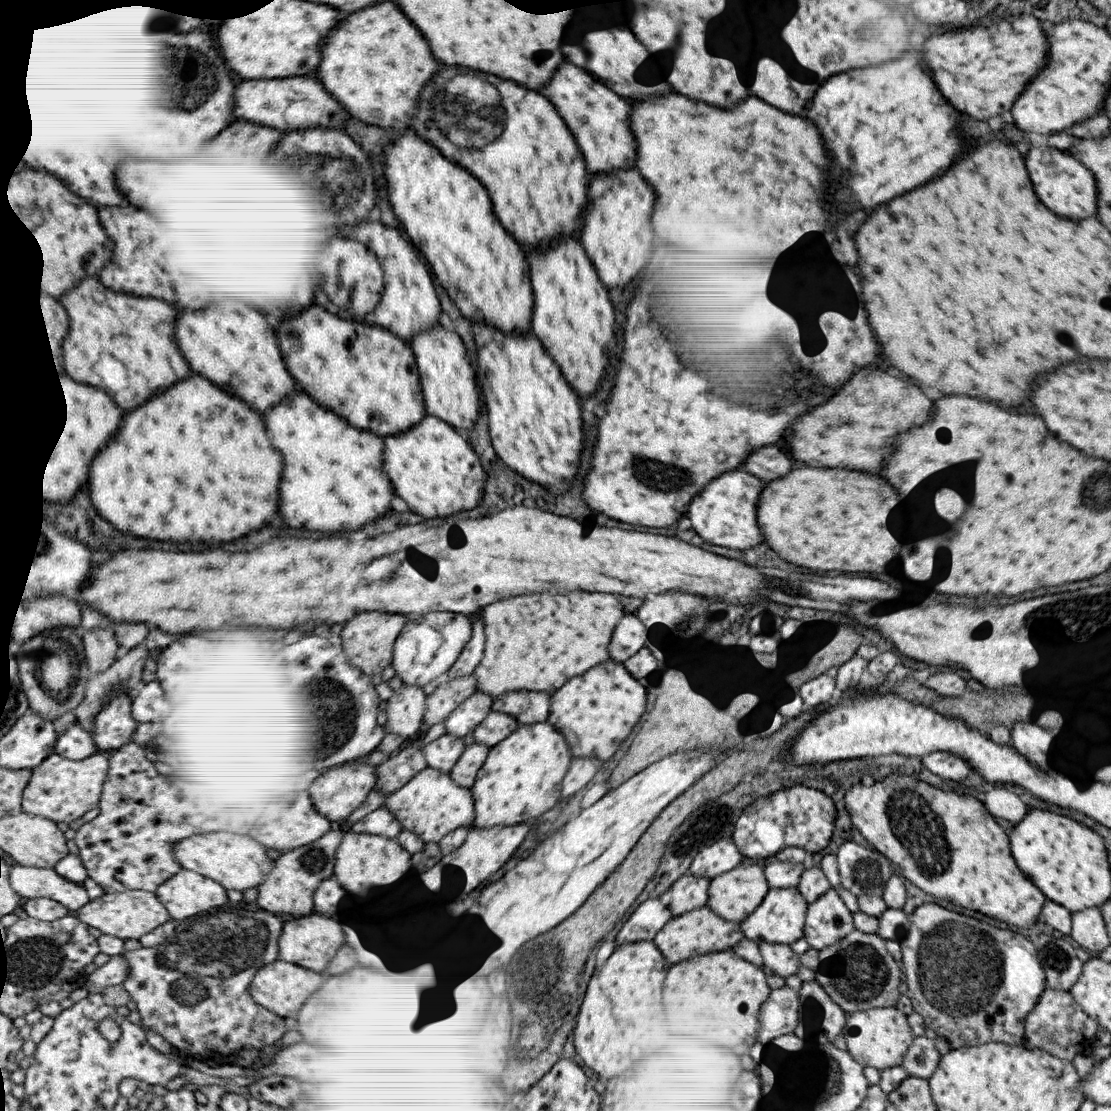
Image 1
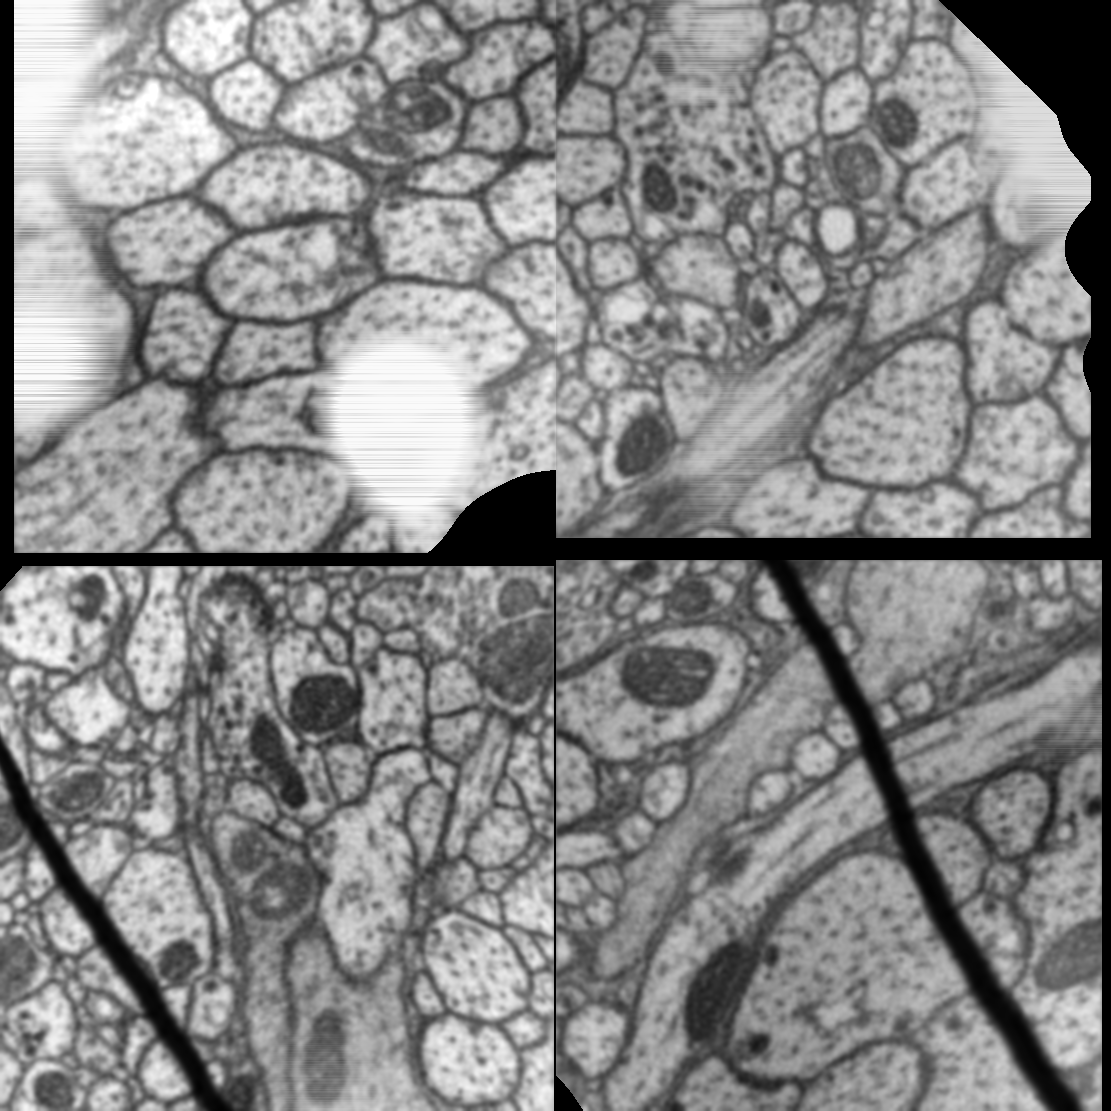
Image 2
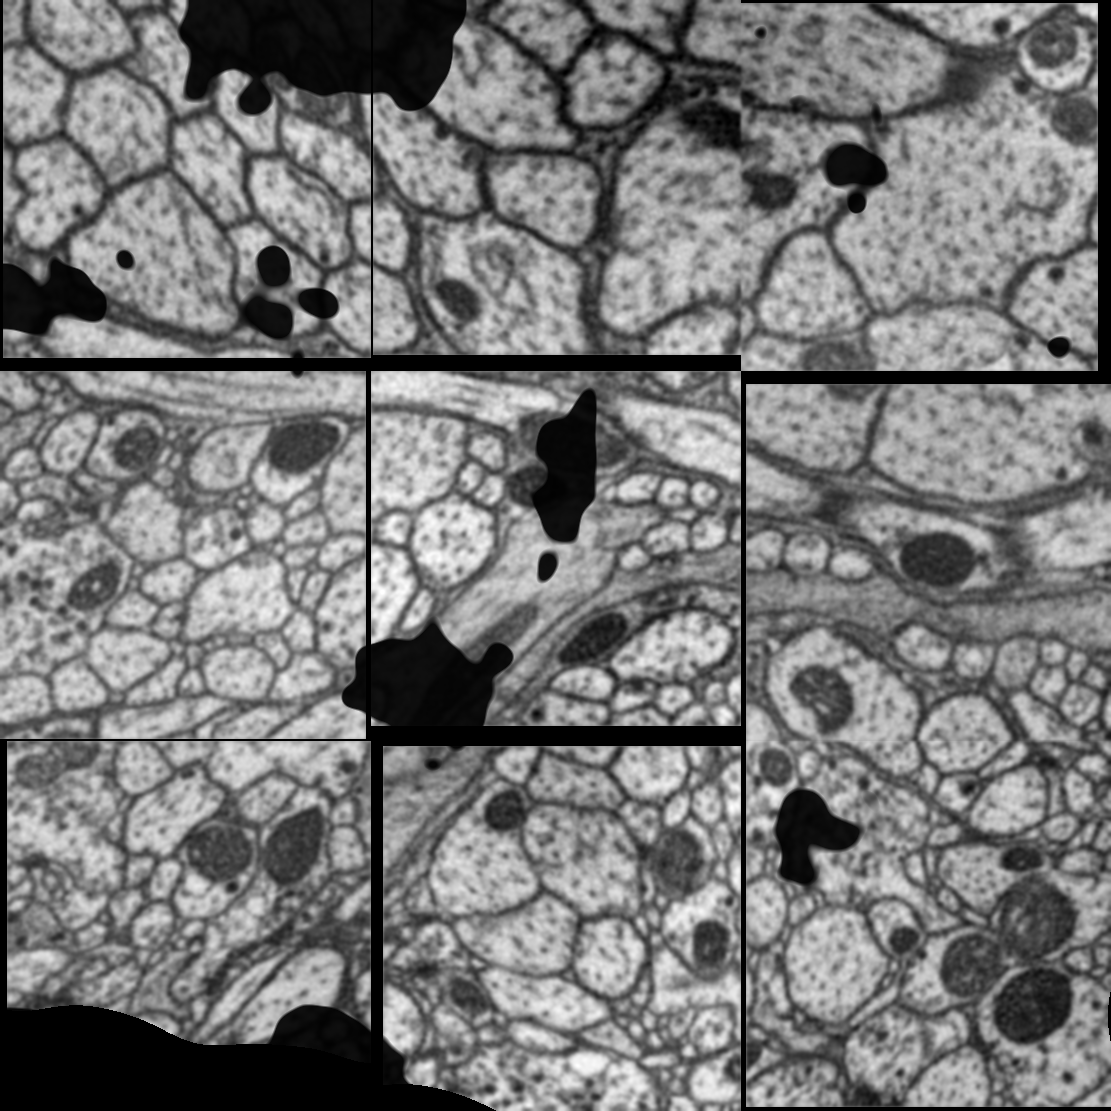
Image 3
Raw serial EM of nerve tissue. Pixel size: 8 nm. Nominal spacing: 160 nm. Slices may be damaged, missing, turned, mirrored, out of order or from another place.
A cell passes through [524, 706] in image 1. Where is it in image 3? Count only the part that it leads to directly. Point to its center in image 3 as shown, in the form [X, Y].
[392, 528]

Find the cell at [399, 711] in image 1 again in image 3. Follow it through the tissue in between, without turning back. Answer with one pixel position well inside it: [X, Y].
[264, 523]

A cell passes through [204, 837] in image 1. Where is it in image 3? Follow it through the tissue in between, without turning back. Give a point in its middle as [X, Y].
[125, 659]

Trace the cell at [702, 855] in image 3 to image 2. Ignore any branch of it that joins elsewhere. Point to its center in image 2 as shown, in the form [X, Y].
[96, 1055]

